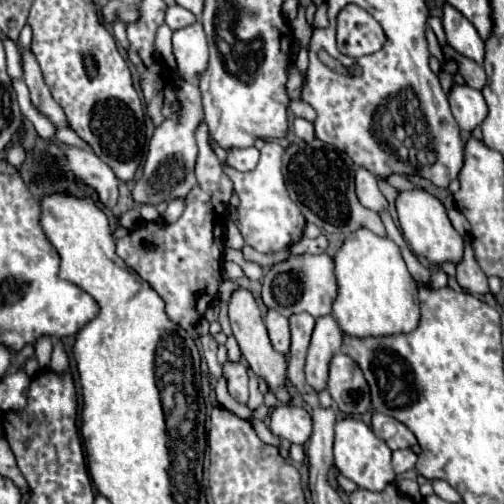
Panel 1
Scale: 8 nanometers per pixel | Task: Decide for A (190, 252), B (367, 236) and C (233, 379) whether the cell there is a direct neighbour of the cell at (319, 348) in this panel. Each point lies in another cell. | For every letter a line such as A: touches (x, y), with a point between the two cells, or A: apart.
A: apart
B: touches (338, 323)
C: apart

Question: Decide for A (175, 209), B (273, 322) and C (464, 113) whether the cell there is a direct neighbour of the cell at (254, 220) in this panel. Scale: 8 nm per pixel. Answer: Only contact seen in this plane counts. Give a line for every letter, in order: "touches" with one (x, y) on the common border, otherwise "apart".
A: apart
B: apart
C: apart

